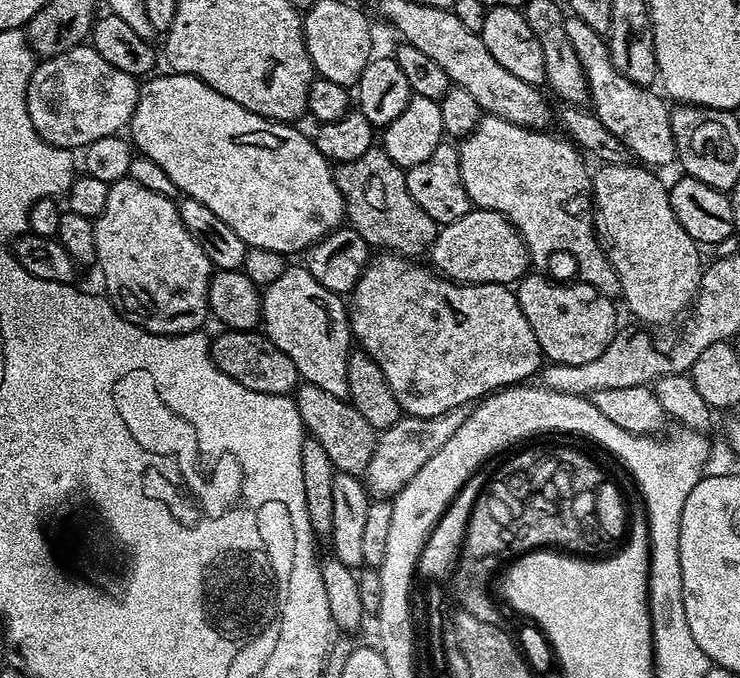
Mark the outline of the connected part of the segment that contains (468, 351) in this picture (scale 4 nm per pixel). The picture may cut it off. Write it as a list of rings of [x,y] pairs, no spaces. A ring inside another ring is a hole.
[[[380,254],[371,261],[356,287],[350,293],[350,323],[355,343],[378,366],[382,366],[382,374],[386,374],[386,382],[390,382],[390,390],[394,390],[394,398],[398,398],[401,413],[418,418],[434,418],[438,414],[446,414],[463,404],[472,404],[491,396],[504,388],[511,388],[515,384],[531,381],[542,367],[542,353],[538,342],[534,338],[534,330],[530,330],[530,322],[526,322],[526,314],[522,314],[522,306],[518,306],[516,293],[511,287],[503,284],[458,284],[455,280],[447,279],[437,274],[431,267],[423,268],[420,262],[395,254]]]

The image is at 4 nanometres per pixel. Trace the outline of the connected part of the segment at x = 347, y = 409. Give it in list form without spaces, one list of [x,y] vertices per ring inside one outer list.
[[[305,383],[297,387],[294,399],[307,435],[322,444],[335,471],[345,472],[351,476],[367,473],[378,432],[370,426],[370,422],[366,422],[366,418],[362,418],[362,414],[358,414],[358,410],[354,410],[352,403],[343,396],[326,394],[326,390]]]

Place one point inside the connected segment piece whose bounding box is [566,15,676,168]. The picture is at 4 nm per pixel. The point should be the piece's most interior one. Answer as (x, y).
(631, 112)

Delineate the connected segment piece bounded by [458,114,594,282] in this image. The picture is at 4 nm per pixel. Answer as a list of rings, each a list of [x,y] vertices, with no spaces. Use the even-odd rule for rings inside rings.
[[[481,115],[476,129],[459,141],[460,169],[462,170],[462,186],[466,186],[466,194],[472,199],[473,205],[477,208],[494,210],[498,214],[505,216],[506,219],[516,227],[520,237],[523,238],[531,267],[535,269],[537,273],[547,274],[551,279],[564,282],[567,281],[570,276],[570,258],[572,256],[572,244],[568,244],[568,236],[572,236],[572,228],[576,228],[576,224],[580,224],[580,220],[594,220],[592,176],[590,175],[590,168],[588,172],[587,166],[584,165],[585,157],[582,155],[580,149],[563,135],[560,135],[561,137],[551,136],[550,133],[551,131],[541,130],[539,128],[514,126],[514,122],[506,122],[497,116]]]

